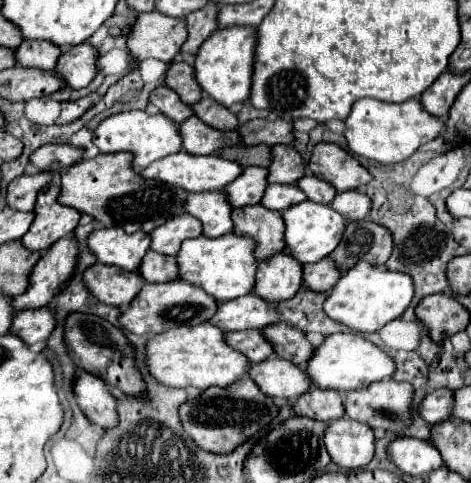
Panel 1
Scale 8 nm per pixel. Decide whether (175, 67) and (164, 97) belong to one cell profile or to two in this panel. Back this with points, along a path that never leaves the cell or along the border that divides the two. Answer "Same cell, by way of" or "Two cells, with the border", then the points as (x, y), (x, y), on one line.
Two cells, with the border (165, 85), (168, 88), (171, 88), (173, 91), (176, 91), (176, 94), (178, 94), (180, 100), (184, 104), (191, 105)

